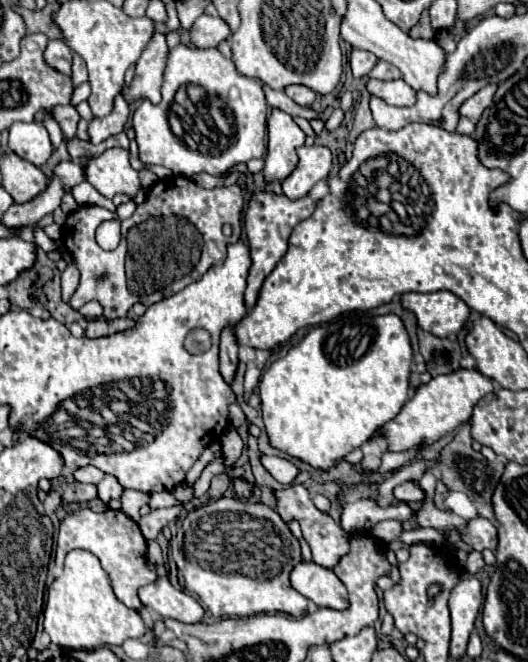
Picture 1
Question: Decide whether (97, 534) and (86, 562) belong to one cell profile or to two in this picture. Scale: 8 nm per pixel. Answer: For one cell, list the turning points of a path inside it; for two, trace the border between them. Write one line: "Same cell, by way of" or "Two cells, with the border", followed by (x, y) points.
Two cells, with the border (61, 570), (64, 566), (66, 555), (70, 551), (83, 549), (94, 553), (100, 560), (104, 571), (109, 575), (114, 595), (123, 603)

